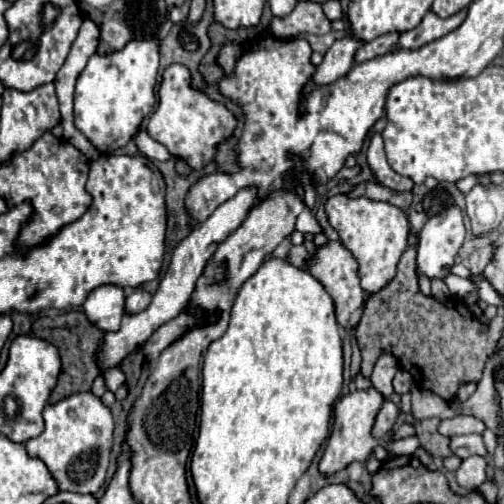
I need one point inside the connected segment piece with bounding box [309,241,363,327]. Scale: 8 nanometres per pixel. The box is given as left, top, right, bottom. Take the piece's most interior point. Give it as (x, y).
(334, 266)

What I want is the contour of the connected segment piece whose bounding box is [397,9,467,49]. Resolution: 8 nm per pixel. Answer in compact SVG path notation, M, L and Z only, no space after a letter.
M461 9L459 13L455 13L447 19L441 19L433 11L429 11L415 29L401 33L401 41L399 41L397 47L403 47L403 49L423 47L425 43L431 43L431 41L451 33L453 29L457 29L463 23L465 15L467 15L467 9Z

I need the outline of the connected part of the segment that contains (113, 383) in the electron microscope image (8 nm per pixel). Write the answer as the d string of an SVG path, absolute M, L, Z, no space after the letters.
M113 367L113 369L103 371L103 379L105 379L107 389L113 391L113 393L115 393L123 383L125 383L125 375L123 375L123 371L121 371L119 367Z

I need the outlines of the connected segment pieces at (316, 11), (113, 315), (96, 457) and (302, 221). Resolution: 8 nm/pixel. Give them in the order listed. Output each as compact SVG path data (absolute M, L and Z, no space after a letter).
M301 1L289 15L275 17L269 27L271 31L275 31L273 33L275 37L293 39L293 37L299 37L301 33L325 35L331 31L331 21L325 17L319 3Z
M101 285L83 303L83 311L101 331L117 331L125 313L125 293L115 285Z
M75 393L43 411L45 431L29 439L25 449L31 457L41 459L51 477L57 481L59 491L95 493L105 481L109 467L109 453L113 445L113 417L111 411L93 393Z
M305 207L303 213L299 215L299 231L301 233L311 233L311 235L317 235L317 233L323 233L321 225L317 223L317 219L313 217L313 213Z

